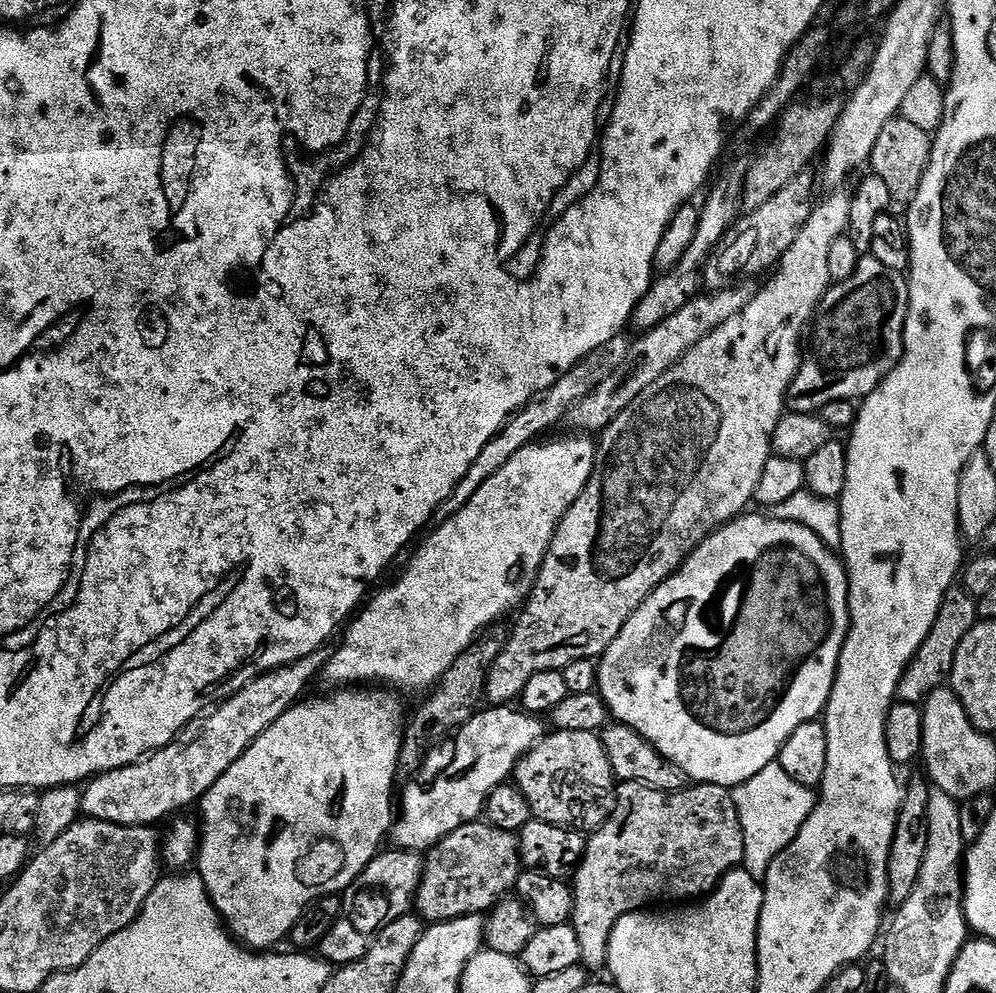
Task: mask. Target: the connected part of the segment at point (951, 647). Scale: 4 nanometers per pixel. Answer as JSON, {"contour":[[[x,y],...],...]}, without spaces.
{"contour":[[[953,586],[949,590],[930,634],[924,639],[922,646],[918,646],[914,658],[902,674],[896,691],[899,703],[923,705],[930,694],[934,694],[934,690],[945,687],[951,681],[958,646],[962,646],[962,638],[966,638],[966,634],[970,634],[970,630],[978,623],[979,614],[977,597],[971,596],[963,586]]]}

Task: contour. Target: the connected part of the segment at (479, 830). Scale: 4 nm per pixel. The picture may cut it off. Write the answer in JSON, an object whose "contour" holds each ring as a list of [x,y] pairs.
{"contour":[[[477,822],[475,824],[467,824],[462,826],[458,830],[454,830],[446,838],[442,838],[440,843],[435,848],[431,849],[427,853],[426,861],[424,863],[424,877],[420,879],[420,889],[416,891],[416,899],[414,901],[415,911],[418,913],[421,920],[428,924],[441,924],[447,920],[453,920],[454,918],[462,918],[463,916],[479,916],[487,913],[489,910],[496,907],[501,900],[505,899],[515,889],[516,879],[520,877],[522,871],[522,865],[520,862],[520,841],[517,833],[507,832],[506,830],[498,830],[492,824],[487,822]]]}

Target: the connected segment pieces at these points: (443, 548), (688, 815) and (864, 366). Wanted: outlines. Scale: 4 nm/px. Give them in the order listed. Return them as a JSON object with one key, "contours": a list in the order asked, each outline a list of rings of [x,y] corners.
{"contours":[[[[571,435],[565,440],[549,439],[518,450],[462,510],[447,517],[445,524],[430,536],[425,535],[424,545],[405,566],[404,573],[389,588],[376,597],[373,595],[357,613],[358,620],[351,623],[352,630],[341,642],[340,649],[329,655],[323,679],[336,684],[332,686],[372,686],[377,680],[380,683],[377,685],[401,688],[396,689],[401,693],[427,693],[475,640],[499,625],[503,616],[523,609],[558,526],[588,485],[596,465],[597,445],[583,435]]],[[[693,783],[682,792],[663,792],[662,790],[648,788],[645,784],[620,784],[616,793],[616,808],[612,811],[611,818],[601,828],[597,828],[595,832],[591,833],[587,837],[587,842],[584,856],[580,860],[580,865],[576,867],[574,879],[571,881],[574,910],[570,923],[578,934],[578,942],[582,945],[580,964],[592,974],[596,974],[599,968],[601,970],[607,969],[610,934],[614,930],[614,926],[618,926],[618,922],[623,916],[631,912],[643,912],[649,906],[676,906],[681,902],[696,902],[701,898],[707,898],[715,892],[726,874],[730,874],[735,868],[741,867],[744,862],[744,835],[742,834],[742,822],[736,809],[736,803],[731,791],[717,784]]],[[[870,254],[865,255],[858,270],[850,278],[833,283],[824,295],[823,311],[815,317],[810,328],[812,345],[809,348],[807,345],[803,353],[800,369],[788,391],[787,407],[793,412],[816,414],[826,406],[826,402],[859,401],[874,392],[904,356],[904,327],[909,306],[907,275],[898,270],[890,270],[890,266],[882,266],[882,262],[878,262]]]]}

